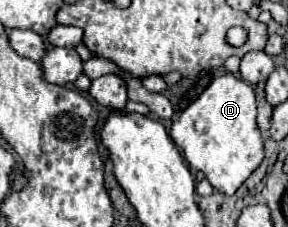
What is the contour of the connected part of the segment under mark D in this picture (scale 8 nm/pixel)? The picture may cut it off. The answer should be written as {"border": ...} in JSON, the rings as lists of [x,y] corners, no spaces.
{"border":[[[227,72],[217,76],[205,92],[183,110],[179,120],[173,122],[169,136],[193,170],[201,170],[215,190],[231,196],[263,160],[263,140],[255,118],[257,104],[253,88]]]}

